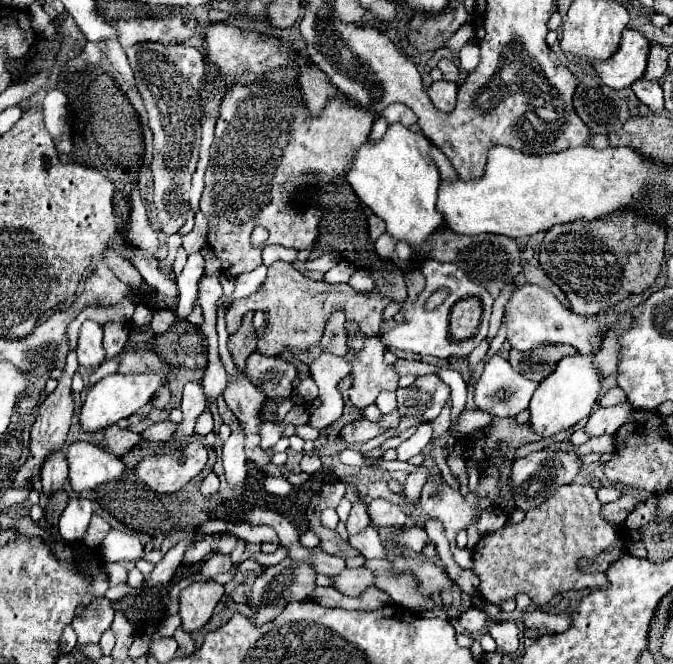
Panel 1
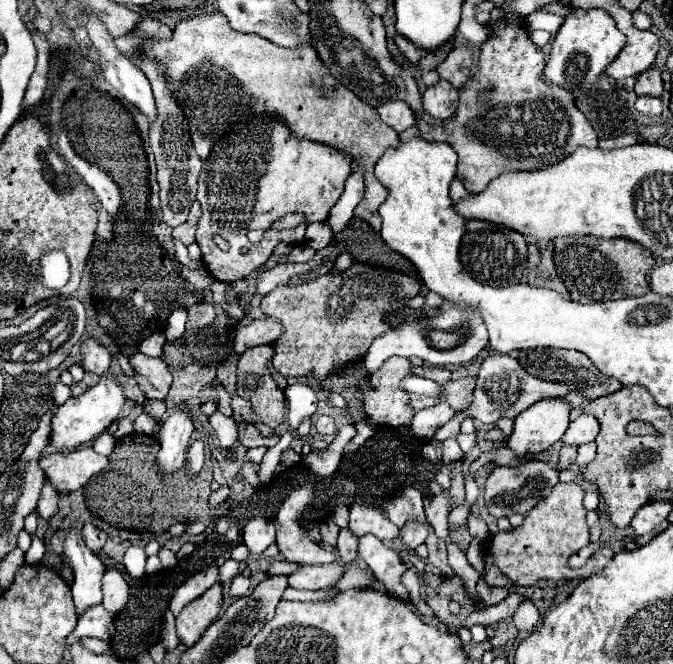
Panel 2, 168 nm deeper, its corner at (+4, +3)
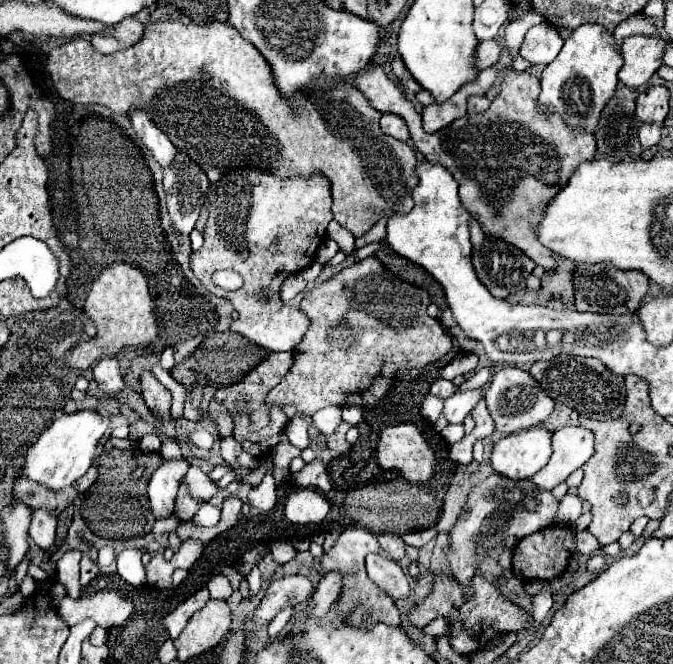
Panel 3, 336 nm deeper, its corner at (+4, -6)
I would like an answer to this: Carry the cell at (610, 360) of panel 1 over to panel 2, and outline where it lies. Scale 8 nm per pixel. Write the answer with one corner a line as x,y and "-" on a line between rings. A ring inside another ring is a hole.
490,354
484,358
478,374
478,384
474,390
474,404
470,410
466,410
456,415
452,420
443,425
435,434
434,439
443,442
459,433
459,425
465,418
474,418
484,422
484,424
496,424
500,418
516,418
522,410
530,408
530,404
540,402
542,398
562,398
574,388
568,384
558,384
558,382
548,382
530,376
516,358
504,356
504,354

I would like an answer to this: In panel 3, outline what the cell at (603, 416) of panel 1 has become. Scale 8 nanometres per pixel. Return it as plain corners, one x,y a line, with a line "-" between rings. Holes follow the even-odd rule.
566,425
552,435
552,457
542,471
538,471
532,481
542,489
552,489
566,477
580,469
594,453
594,435
592,431
576,425

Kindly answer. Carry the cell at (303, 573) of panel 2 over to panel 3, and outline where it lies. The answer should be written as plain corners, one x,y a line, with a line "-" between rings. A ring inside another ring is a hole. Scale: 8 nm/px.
286,575
278,581
274,581
268,587
266,597
262,599
260,607
254,613
252,633
256,633
256,635
262,633
282,607
298,605
298,603
310,599
312,593
314,593
314,585
304,575

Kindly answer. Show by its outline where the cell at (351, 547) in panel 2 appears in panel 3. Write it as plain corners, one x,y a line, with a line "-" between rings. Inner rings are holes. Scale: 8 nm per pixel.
340,571
326,573
320,579
314,595
310,597
310,605
308,605
306,613
310,617
324,617
328,607
338,599
340,591
342,591
342,573

